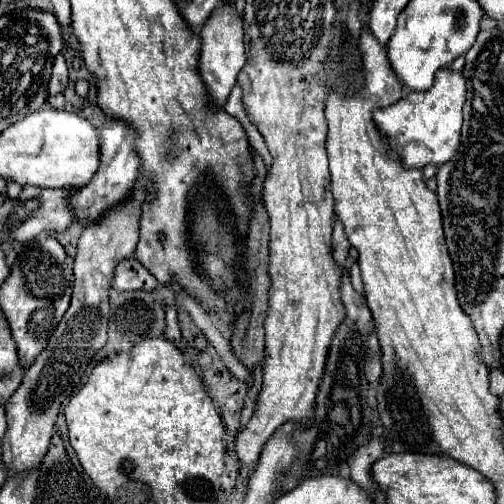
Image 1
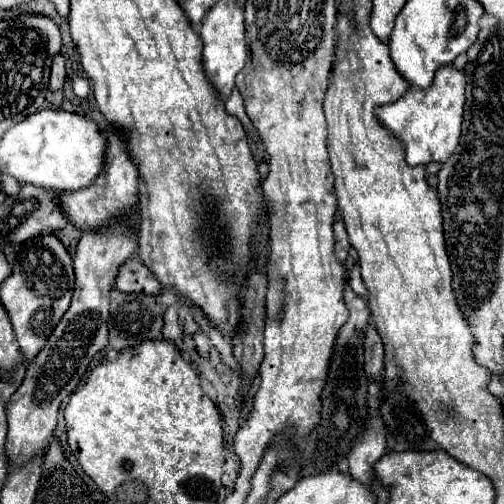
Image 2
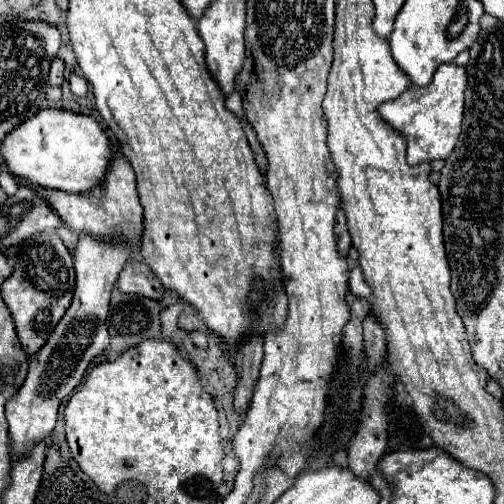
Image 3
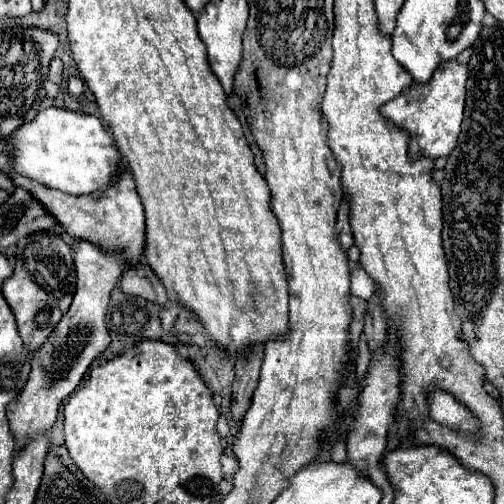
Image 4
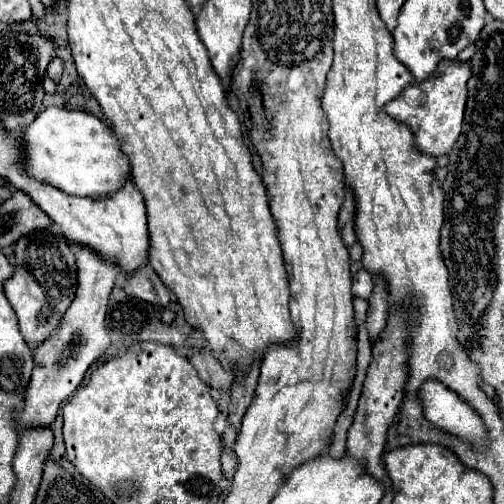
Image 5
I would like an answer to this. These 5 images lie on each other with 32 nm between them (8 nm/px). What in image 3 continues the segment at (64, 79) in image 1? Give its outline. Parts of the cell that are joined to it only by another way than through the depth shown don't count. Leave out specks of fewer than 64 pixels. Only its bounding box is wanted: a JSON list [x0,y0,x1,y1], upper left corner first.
[48,58,64,86]

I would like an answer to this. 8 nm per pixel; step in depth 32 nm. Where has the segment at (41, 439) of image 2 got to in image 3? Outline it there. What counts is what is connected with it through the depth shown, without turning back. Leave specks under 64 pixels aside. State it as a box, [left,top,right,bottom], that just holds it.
[6,236,132,460]

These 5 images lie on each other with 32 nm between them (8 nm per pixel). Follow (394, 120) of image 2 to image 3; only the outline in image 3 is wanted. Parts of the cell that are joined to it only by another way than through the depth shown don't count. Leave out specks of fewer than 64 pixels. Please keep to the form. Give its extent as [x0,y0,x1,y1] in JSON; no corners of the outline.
[378,62,466,162]

